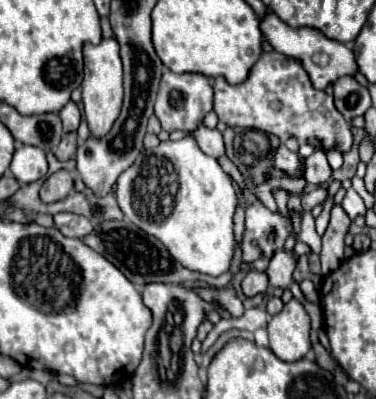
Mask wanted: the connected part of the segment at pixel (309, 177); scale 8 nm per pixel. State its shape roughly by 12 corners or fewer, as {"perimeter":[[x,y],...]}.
{"perimeter":[[316,150],[304,162],[306,182],[322,184],[330,178],[324,152]]}

